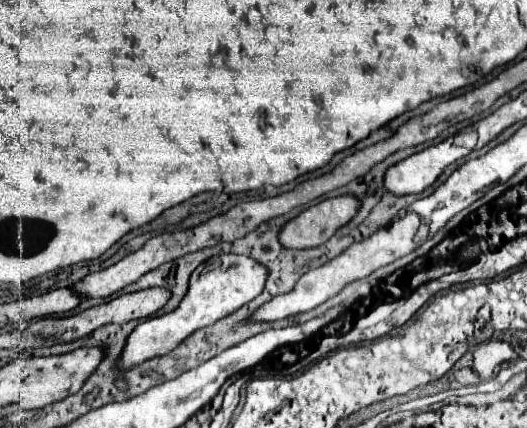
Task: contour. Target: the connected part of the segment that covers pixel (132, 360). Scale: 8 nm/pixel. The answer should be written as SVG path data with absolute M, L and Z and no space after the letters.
M217 255L207 259L193 271L189 281L189 291L175 311L161 317L145 319L135 327L121 355L123 367L133 367L147 359L173 351L193 331L213 325L215 321L231 315L241 305L255 299L263 291L265 281L267 281L267 267L263 267L261 263L257 263L247 255Z

